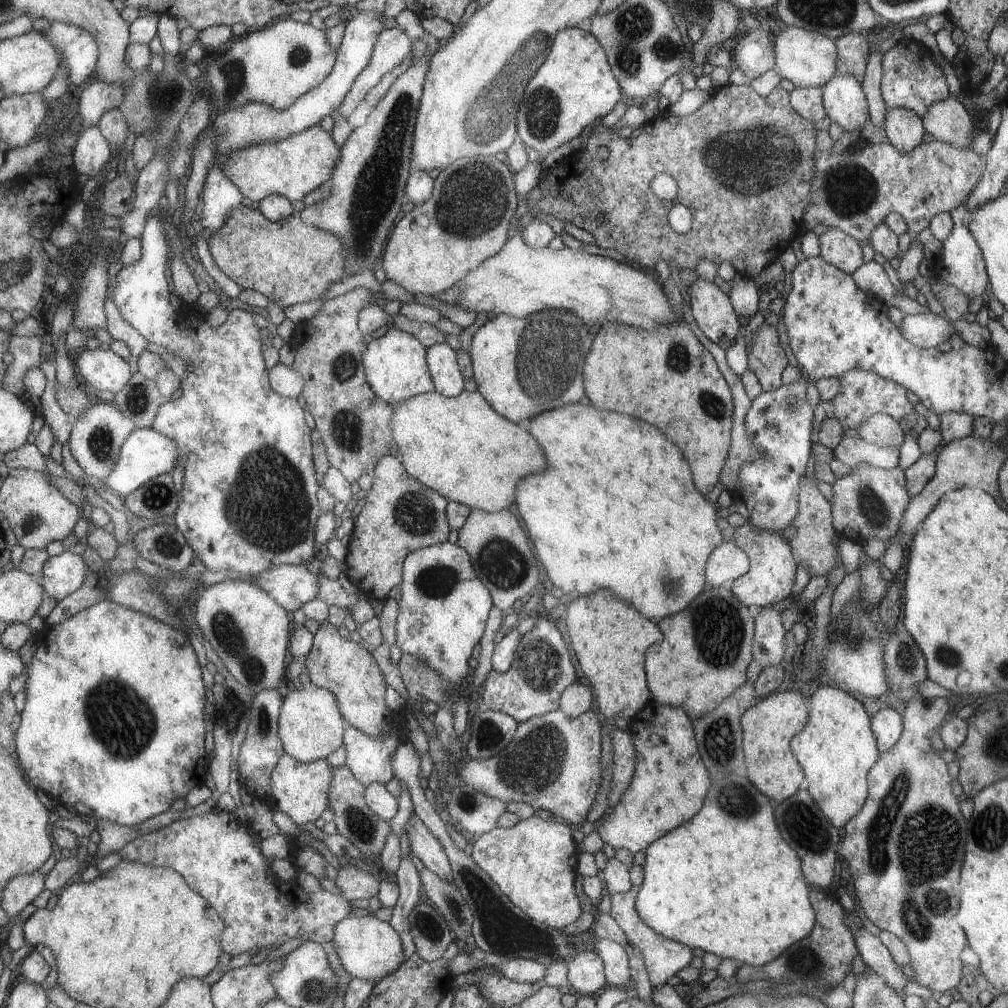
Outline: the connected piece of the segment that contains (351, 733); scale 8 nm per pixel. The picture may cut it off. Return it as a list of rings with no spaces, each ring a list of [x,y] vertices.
[[[349,727],[343,734],[345,766],[363,786],[371,783],[385,785],[393,777],[391,754],[400,741],[395,732],[367,736]]]

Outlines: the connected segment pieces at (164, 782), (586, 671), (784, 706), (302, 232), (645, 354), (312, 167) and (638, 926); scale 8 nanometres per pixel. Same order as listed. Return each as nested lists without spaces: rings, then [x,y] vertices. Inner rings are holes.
[[[99,600],[64,622],[56,626],[45,627],[36,638],[37,650],[32,656],[32,661],[26,665],[25,674],[27,690],[27,708],[23,714],[21,728],[17,732],[17,754],[21,760],[21,766],[25,768],[25,774],[29,774],[29,780],[35,790],[41,790],[51,796],[57,803],[69,804],[79,810],[79,806],[89,808],[96,820],[109,820],[121,826],[133,826],[174,807],[177,799],[183,799],[184,795],[198,786],[207,776],[207,756],[203,748],[203,684],[201,684],[201,670],[195,660],[193,648],[189,640],[175,632],[175,628],[167,626],[165,622],[159,622],[147,614],[141,614],[135,610],[129,610],[127,606],[121,606],[117,602]]]
[[[605,589],[583,596],[574,595],[567,606],[565,622],[581,674],[591,684],[597,710],[609,721],[615,718],[628,720],[639,713],[652,699],[643,652],[664,637],[656,621],[645,618],[633,606]]]
[[[799,691],[770,693],[750,706],[740,718],[744,764],[741,772],[772,802],[783,802],[795,794],[804,777],[804,770],[789,748],[789,740],[808,724],[807,708]]]
[[[248,203],[236,206],[231,216],[225,220],[225,224],[213,232],[206,240],[206,244],[213,262],[227,278],[233,280],[242,289],[257,290],[269,301],[278,302],[282,308],[317,300],[324,296],[333,284],[347,277],[344,247],[341,246],[340,239],[336,235],[309,226],[293,214],[275,222],[270,221],[258,209],[248,207]]]
[[[605,323],[593,337],[592,349],[585,358],[585,396],[599,410],[625,412],[633,418],[653,422],[657,430],[669,438],[675,446],[681,446],[684,458],[689,460],[692,480],[701,494],[707,494],[717,484],[717,474],[727,460],[727,448],[732,444],[733,402],[727,382],[715,366],[715,360],[703,348],[688,325],[669,324],[657,326],[657,330],[643,330],[639,327]]]
[[[317,124],[297,134],[291,134],[279,142],[251,144],[239,150],[231,150],[225,154],[221,170],[236,184],[248,203],[260,201],[268,194],[285,196],[292,203],[295,200],[303,200],[309,192],[330,182],[341,153],[341,148],[333,142],[330,132],[326,132]]]
[[[633,865],[628,869],[630,878],[630,887],[624,893],[610,893],[610,908],[609,914],[611,918],[619,925],[619,928],[625,933],[627,943],[633,944],[643,956],[643,962],[647,964],[649,970],[649,980],[651,984],[663,984],[670,976],[676,974],[684,966],[691,962],[691,948],[684,944],[663,938],[660,934],[649,927],[640,917],[639,912],[635,910],[635,902],[637,892],[641,888],[641,881],[644,877],[644,868],[641,865]]]

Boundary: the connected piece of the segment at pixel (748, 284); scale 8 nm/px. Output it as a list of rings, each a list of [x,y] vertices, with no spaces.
[[[735,273],[729,280],[730,289],[727,293],[731,306],[737,316],[751,318],[757,312],[757,287],[751,282],[751,277],[744,276],[741,273]]]

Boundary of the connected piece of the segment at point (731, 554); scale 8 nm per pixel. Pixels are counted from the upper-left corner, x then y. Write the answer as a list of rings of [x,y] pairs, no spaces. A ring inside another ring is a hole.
[[[731,541],[721,543],[708,557],[705,565],[705,582],[709,587],[727,586],[730,581],[749,570],[749,558]]]

